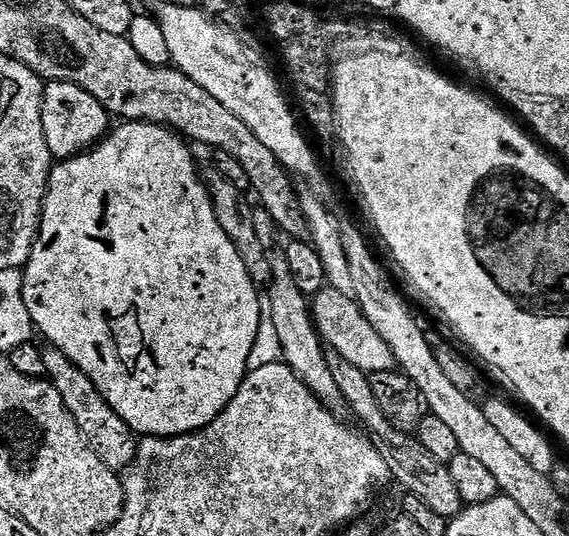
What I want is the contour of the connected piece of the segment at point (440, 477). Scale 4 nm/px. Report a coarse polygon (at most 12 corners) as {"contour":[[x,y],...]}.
{"contour":[[327,349],[325,363],[391,481],[448,519],[465,506],[449,467],[393,427],[369,374]]}

